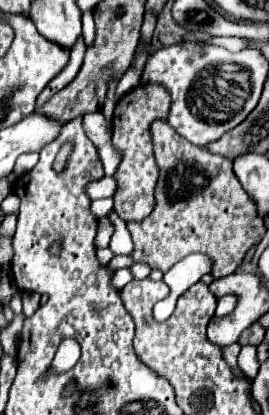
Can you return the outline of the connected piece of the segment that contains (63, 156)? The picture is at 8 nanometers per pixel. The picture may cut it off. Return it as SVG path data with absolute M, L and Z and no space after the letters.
M67 142L61 148L61 150L55 160L55 163L53 165L53 168L57 173L61 173L64 170L64 168L66 166L66 162L72 152L72 148L73 148L73 145L71 142Z

